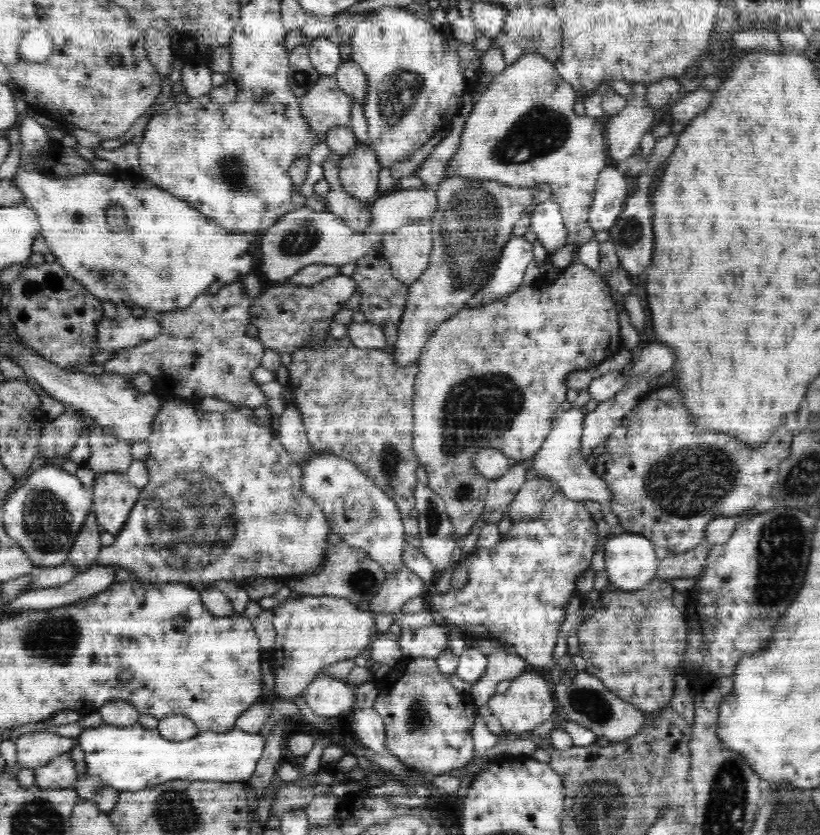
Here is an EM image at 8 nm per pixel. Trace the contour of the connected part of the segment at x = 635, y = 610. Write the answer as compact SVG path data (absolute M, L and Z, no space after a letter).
M654 577L646 587L626 592L608 583L601 592L603 607L594 615L586 617L577 628L579 638L578 654L586 661L585 671L599 678L607 690L618 698L633 704L647 715L653 715L669 705L674 692L676 669L682 666L686 650L685 612L673 603L674 588L670 581Z

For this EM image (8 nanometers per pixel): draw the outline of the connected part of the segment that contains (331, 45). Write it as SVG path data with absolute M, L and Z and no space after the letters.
M334 37L315 38L308 41L307 45L312 65L320 75L335 78L338 67L344 62L341 56L341 45L336 43L336 39Z

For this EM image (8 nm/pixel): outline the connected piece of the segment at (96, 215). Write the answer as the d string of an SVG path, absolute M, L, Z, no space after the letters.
M20 166L12 180L37 212L41 235L55 260L101 301L112 302L116 307L144 308L148 315L183 309L212 284L223 286L240 281L256 267L258 234L227 231L154 185L152 194L140 190L136 196L138 188L130 180L114 180L112 174L93 172L73 177L48 178L38 171L26 172Z

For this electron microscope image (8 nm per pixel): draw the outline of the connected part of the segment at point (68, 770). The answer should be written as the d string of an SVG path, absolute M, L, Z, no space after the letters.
M64 752L50 760L48 764L33 769L38 788L68 788L77 779L74 763L69 752Z

